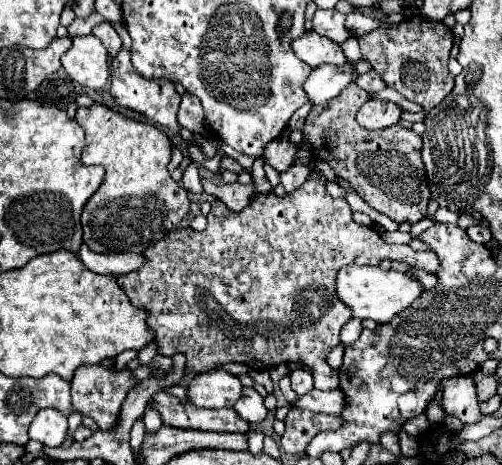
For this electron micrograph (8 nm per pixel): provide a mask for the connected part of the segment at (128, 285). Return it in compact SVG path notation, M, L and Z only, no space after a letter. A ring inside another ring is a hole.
M313 170L309 180L299 188L295 190L293 194L285 194L283 198L277 198L273 192L271 194L263 194L263 196L257 196L243 212L231 212L221 200L213 200L211 202L211 212L209 212L209 222L207 222L207 228L203 232L195 232L191 228L183 228L179 232L173 232L171 236L167 234L163 240L159 240L159 244L151 246L149 250L143 252L147 256L147 264L137 270L137 272L131 272L131 274L125 274L125 276L119 276L119 286L123 288L123 292L129 296L131 304L137 306L137 308L143 308L147 310L147 322L151 330L155 330L155 340L159 344L159 354L163 356L173 356L177 352L185 354L187 356L187 370L193 372L193 374L201 374L201 372L209 372L213 370L217 364L227 364L227 362L239 362L239 364L247 364L249 368L255 368L255 370L271 370L275 364L289 364L289 362L305 362L305 366L313 372L313 378L315 378L315 388L317 390L337 390L339 386L339 376L337 376L337 370L333 370L325 358L327 354L339 344L339 332L343 328L343 324L351 318L351 310L349 306L345 306L341 300L337 300L337 294L335 294L335 276L337 276L337 270L345 264L379 264L381 260L389 258L389 260L401 260L405 264L411 264L411 266L417 266L417 268L423 268L431 274L435 274L435 270L439 268L439 260L433 252L415 252L413 248L409 248L407 244L385 244L381 240L381 234L373 228L367 228L367 226L361 226L353 220L353 212L349 208L349 204L343 200L343 198L331 198L325 190L325 182L323 182L323 176Z

